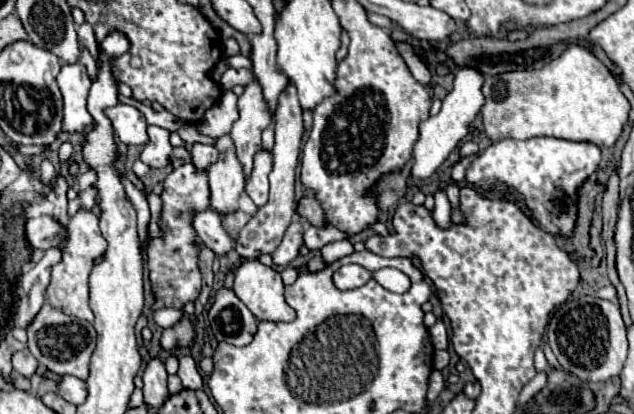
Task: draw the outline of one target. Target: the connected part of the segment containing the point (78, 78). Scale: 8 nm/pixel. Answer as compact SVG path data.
M80 64L62 66L58 74L58 86L64 96L64 118L62 118L62 132L68 134L82 134L84 130L92 128L92 116L86 110L88 90L92 86L86 68Z

